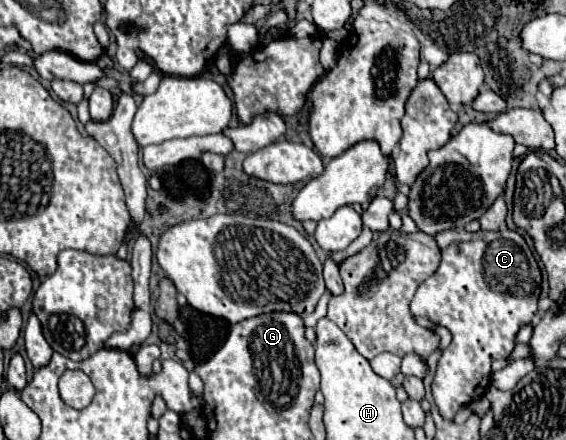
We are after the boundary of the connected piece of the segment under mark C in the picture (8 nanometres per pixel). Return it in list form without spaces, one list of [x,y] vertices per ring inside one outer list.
[[[450,229],[436,235],[436,243],[442,251],[442,263],[434,275],[430,275],[416,289],[410,311],[416,317],[426,317],[440,327],[446,327],[452,333],[452,343],[442,351],[438,361],[438,371],[432,383],[432,395],[444,419],[454,419],[456,411],[462,405],[468,405],[480,399],[488,389],[490,363],[496,359],[506,359],[514,349],[514,337],[520,327],[530,325],[538,311],[540,295],[540,267],[528,249],[520,233],[504,231],[483,231],[471,233],[465,229]]]

